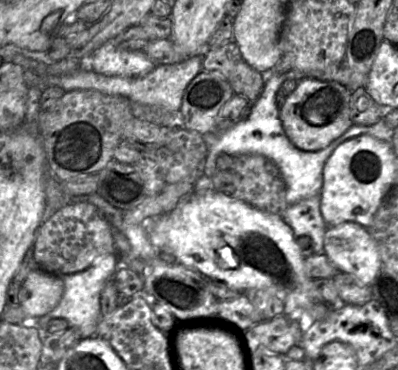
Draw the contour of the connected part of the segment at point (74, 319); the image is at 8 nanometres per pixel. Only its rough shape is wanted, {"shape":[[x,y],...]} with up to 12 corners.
{"shape":[[117,253],[60,276],[58,305],[32,319],[41,341],[52,319],[65,319],[82,338],[95,335],[100,299],[114,276]]}

